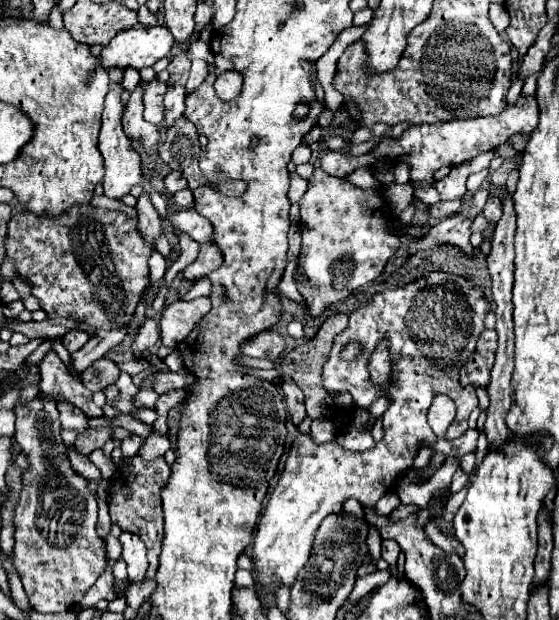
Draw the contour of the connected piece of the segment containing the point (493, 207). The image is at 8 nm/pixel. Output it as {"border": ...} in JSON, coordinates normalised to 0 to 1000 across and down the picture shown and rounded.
{"border":[[[875,316],[864,345],[868,345],[868,352],[871,352],[875,361],[889,361],[893,352],[896,352],[896,319],[889,319],[889,316]]]}

